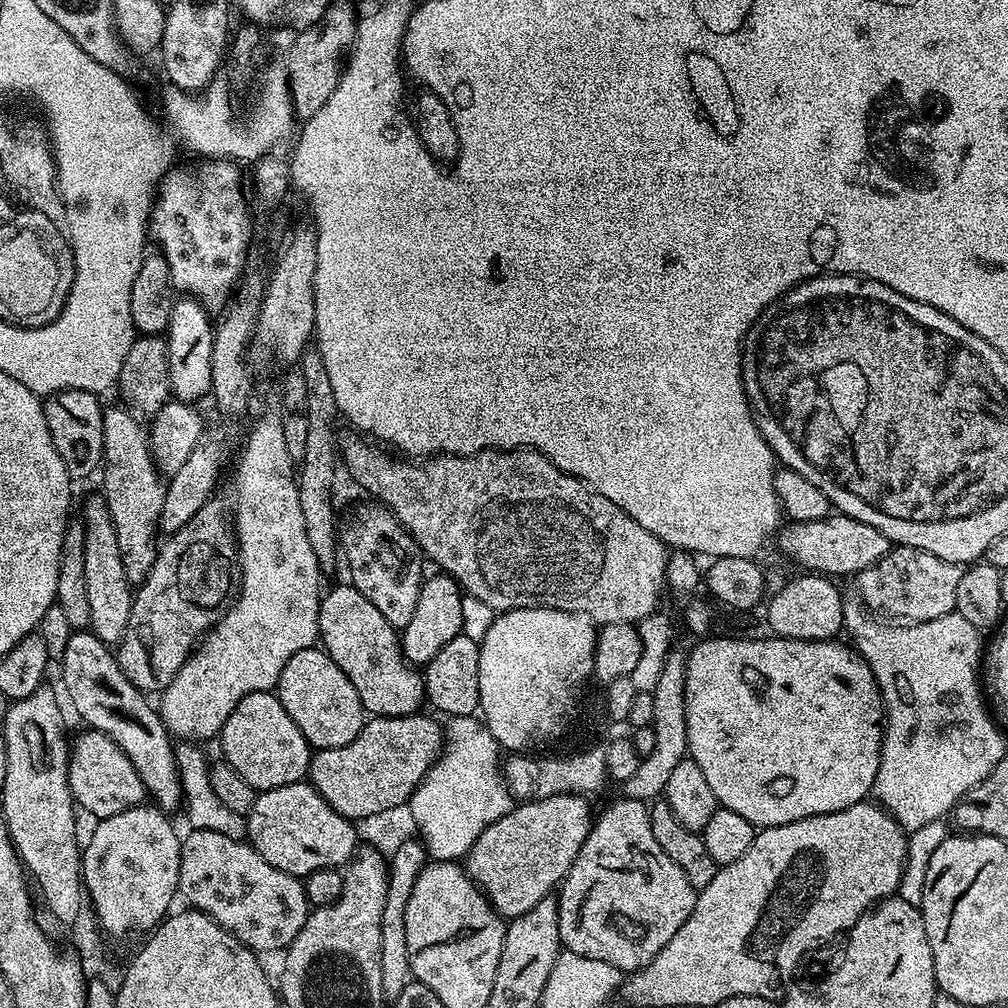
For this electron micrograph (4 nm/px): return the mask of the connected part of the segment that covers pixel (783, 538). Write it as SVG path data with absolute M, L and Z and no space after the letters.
M829 514L823 516L821 520L808 522L794 520L785 523L779 529L779 540L781 550L794 563L801 564L804 567L801 569L807 570L812 574L823 574L829 578L841 578L840 576L848 576L848 578L855 577L856 573L866 570L870 566L874 566L874 562L878 562L890 550L890 542L886 538L886 534L882 534L882 530L874 530L874 526L866 526L854 518L839 514Z

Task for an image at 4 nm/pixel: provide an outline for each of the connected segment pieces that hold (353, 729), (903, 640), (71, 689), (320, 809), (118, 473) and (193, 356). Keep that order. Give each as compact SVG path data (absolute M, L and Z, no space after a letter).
M323 647L298 650L298 654L294 654L286 666L282 666L282 674L274 692L279 696L286 714L294 718L294 726L302 730L313 749L346 746L346 742L354 742L354 738L358 738L366 723L366 713L358 698L358 690L354 690L350 678L338 670Z
M856 598L845 603L844 628L852 635L851 643L861 658L872 667L884 701L884 740L880 744L880 761L872 792L880 807L899 822L905 833L911 834L908 836L908 853L898 894L906 902L919 906L926 882L926 866L930 866L938 836L932 832L916 831L942 819L947 812L949 815L956 803L972 788L979 786L1006 754L1004 736L984 709L982 632L966 622L966 618L955 614L919 622L885 622L869 615L863 603Z
M74 630L66 650L58 657L64 692L72 708L85 720L89 729L104 732L130 758L151 803L165 814L181 807L184 795L180 785L180 768L176 765L174 740L159 711L148 705L149 697L126 678L116 660L116 653L90 630Z
M307 782L259 793L246 817L246 839L270 866L303 878L323 868L339 869L356 854L357 825L334 810Z
M127 407L104 408L102 434L104 435L104 489L102 495L114 522L114 534L118 534L118 551L122 554L122 570L126 570L128 583L138 586L150 574L150 566L156 561L160 515L164 501L165 481L152 461L148 445L148 428L141 417Z
M180 298L172 305L170 322L166 339L168 341L168 377L172 387L171 395L175 399L185 402L200 402L203 396L207 397L212 391L212 333L214 331L213 321L210 319L209 309L205 308L195 298Z

